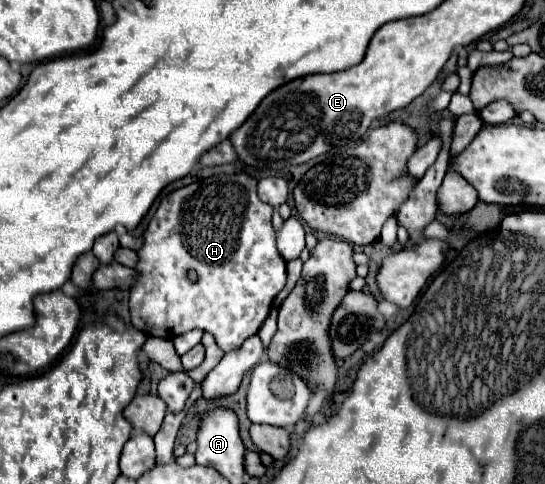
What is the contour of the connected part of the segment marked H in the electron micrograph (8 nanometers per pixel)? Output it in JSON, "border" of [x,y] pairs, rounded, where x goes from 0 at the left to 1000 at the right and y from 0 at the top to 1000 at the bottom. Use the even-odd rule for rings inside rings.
{"border":[[[453,360],[387,364],[306,401],[262,483],[266,500],[255,517],[255,545],[248,550],[259,574],[240,595],[237,620],[244,674],[270,694],[306,702],[365,678],[387,686],[409,727],[439,719],[457,694],[472,690],[527,579],[527,550],[505,508],[508,483],[497,467],[497,446],[501,426],[472,409],[472,372]],[[350,554],[365,566],[361,587],[343,579],[343,558]]]}

